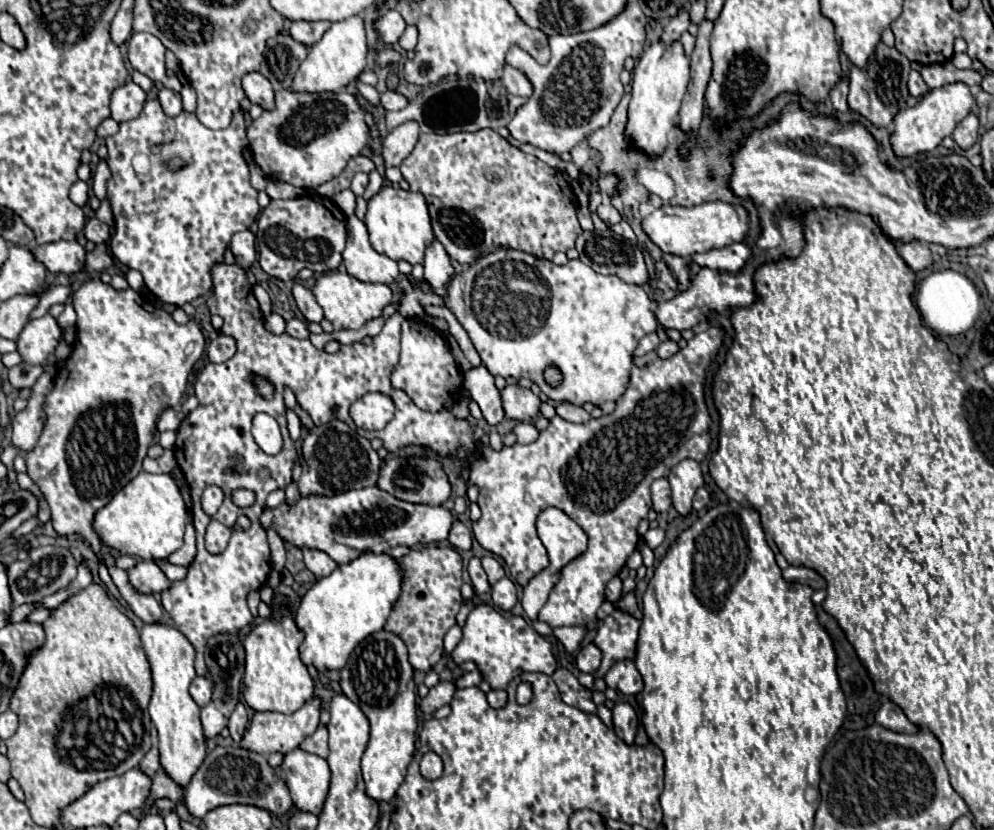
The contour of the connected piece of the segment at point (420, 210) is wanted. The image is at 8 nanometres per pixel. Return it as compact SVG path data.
M384 186L370 202L364 224L370 232L370 244L376 252L386 254L392 260L406 260L410 264L424 262L424 250L434 240L428 204L420 192L406 192L400 186Z

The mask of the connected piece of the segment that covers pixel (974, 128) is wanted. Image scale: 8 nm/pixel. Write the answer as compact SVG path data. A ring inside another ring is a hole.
M968 114L954 130L952 134L952 140L962 148L962 150L968 150L976 144L978 140L978 118L974 114Z

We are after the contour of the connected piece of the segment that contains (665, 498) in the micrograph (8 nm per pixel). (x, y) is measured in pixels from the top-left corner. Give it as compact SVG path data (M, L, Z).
M660 478L660 480L652 482L652 502L654 502L656 512L666 512L672 506L670 484L668 484L666 478Z

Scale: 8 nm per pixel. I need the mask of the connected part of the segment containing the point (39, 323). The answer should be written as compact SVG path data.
M50 314L32 320L24 326L18 338L18 352L28 364L44 364L56 350L62 338L62 330Z

